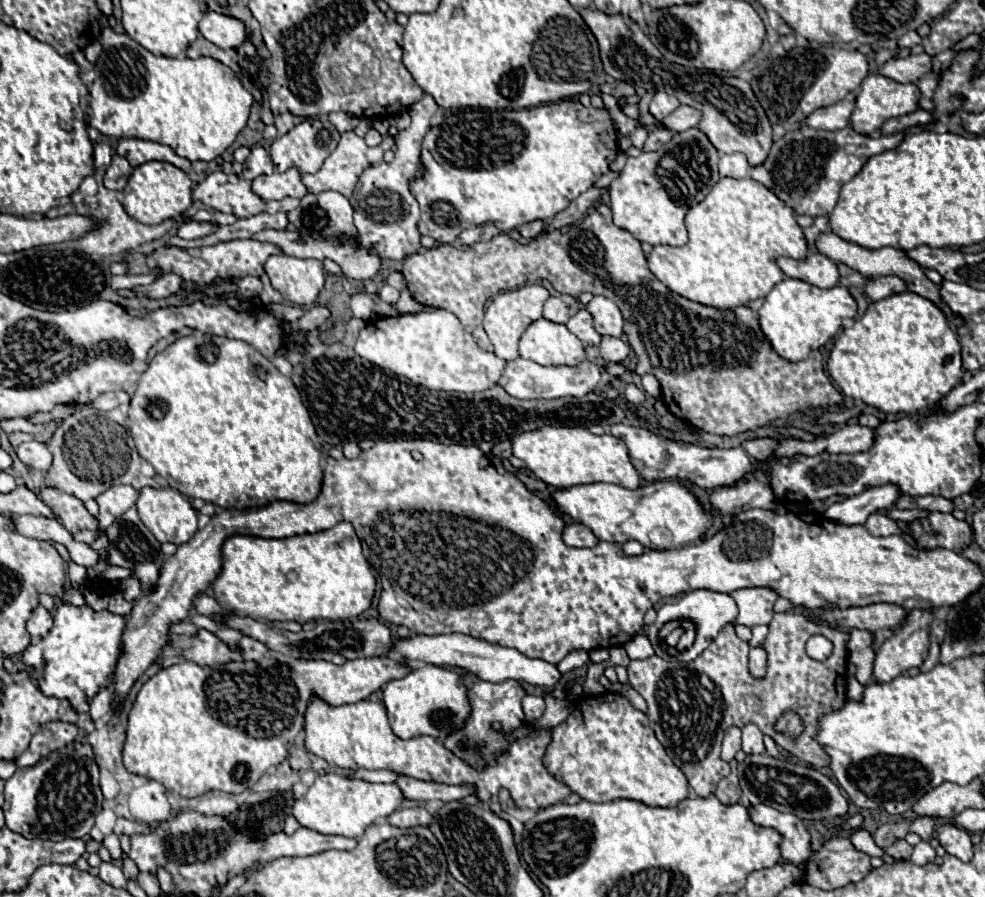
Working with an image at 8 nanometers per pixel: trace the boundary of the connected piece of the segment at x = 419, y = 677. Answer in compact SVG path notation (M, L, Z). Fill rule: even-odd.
M425 664L405 678L391 680L383 688L383 702L387 708L391 730L403 740L423 734L443 740L443 736L449 736L451 732L455 732L455 728L463 728L471 712L463 678L453 670L433 664Z

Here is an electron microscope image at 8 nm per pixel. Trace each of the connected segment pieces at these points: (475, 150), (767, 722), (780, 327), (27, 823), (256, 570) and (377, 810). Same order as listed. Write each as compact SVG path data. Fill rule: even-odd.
M577 98L559 100L553 104L543 104L535 108L523 108L523 110L481 110L481 108L459 108L459 110L439 110L431 120L431 130L427 132L423 140L423 152L421 152L421 176L409 180L409 190L417 198L421 208L421 220L417 224L421 234L427 234L435 238L439 244L453 244L459 234L469 226L481 226L481 224L495 224L501 232L509 232L521 224L533 222L533 220L549 220L555 216L555 212L561 212L567 208L571 200L575 200L579 194L591 188L591 184L601 176L609 172L609 162L613 162L617 156L617 132L613 128L613 120L605 108L587 108Z
M783 612L773 616L769 634L761 644L761 648L767 650L767 674L763 678L751 676L749 644L737 638L731 624L727 624L717 640L713 640L691 664L651 656L645 660L631 660L627 674L629 684L645 698L649 724L673 764L685 774L697 796L709 796L715 792L717 782L731 772L729 764L723 762L719 754L721 734L727 730L727 724L741 728L753 722L763 734L769 734L799 760L813 768L827 766L827 754L815 742L815 732L819 730L817 718L823 712L841 708L847 700L847 640L847 632L823 622L811 622L801 614ZM811 634L823 634L833 642L833 654L825 662L805 654L805 642ZM789 710L797 712L803 722L803 732L795 738L775 730L775 722Z
M783 278L765 298L765 304L759 310L759 322L763 334L779 352L779 356L787 360L805 360L811 350L825 346L843 326L845 318L853 318L857 314L857 302L851 296L847 286L833 286L829 290L821 290L813 284L795 278Z
M81 740L51 752L35 766L17 768L17 772L5 782L5 824L27 838L85 838L101 808L103 794L99 788L95 756Z
M339 522L335 524L333 528L327 528L327 530L321 530L321 532L315 532L315 534L299 534L299 536L289 536L289 538L259 538L259 536L241 536L241 534L235 534L235 536L229 536L223 546L221 546L221 572L219 576L213 580L213 594L217 598L217 602L229 610L229 612L239 612L239 614L245 614L245 616L255 616L255 618L263 618L263 620L295 620L299 624L305 624L305 622L311 622L311 620L343 620L343 618L353 618L353 616L359 616L361 612L365 612L369 606L371 606L371 600L373 600L373 594L375 594L375 578L371 574L371 568L361 552L361 542L353 530L353 526L349 522Z
M321 774L307 794L293 804L293 816L301 826L307 826L319 834L339 834L347 838L359 838L363 830L377 818L385 818L395 812L403 802L403 794L397 784L373 784L359 778L347 778L343 774Z

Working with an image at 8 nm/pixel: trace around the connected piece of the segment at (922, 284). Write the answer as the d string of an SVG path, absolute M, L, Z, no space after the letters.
M833 232L821 234L821 236L817 238L817 250L819 250L821 254L825 254L827 258L831 258L833 262L843 262L843 264L851 266L853 270L861 272L861 274L863 274L863 276L867 276L867 278L879 278L879 276L895 274L895 276L899 276L899 278L903 278L903 280L907 282L907 286L909 286L909 290L911 290L911 292L915 292L915 294L919 294L919 296L923 296L923 298L931 300L935 306L939 306L939 308L949 316L951 324L955 324L955 326L963 326L963 324L965 324L965 320L963 320L959 314L953 314L953 312L951 312L951 308L943 302L943 298L941 298L941 294L939 294L941 286L939 286L939 284L933 284L933 282L925 276L925 272L923 272L923 270L921 270L913 260L909 260L909 258L903 254L903 250L897 250L897 248L867 250L867 248L861 248L861 246L857 246L857 244L851 244L851 242L841 240L841 238L839 238L839 236L835 236Z

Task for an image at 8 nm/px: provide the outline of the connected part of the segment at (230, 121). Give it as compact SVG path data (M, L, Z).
M107 28L99 42L103 46L103 52L99 54L95 62L97 78L93 86L89 88L93 100L91 100L91 126L99 130L105 136L111 138L141 138L141 140L153 140L159 144L171 146L179 156L195 160L215 160L221 156L237 138L237 134L245 128L249 118L249 108L253 104L253 96L243 88L237 74L213 58L167 58L157 56L145 50L141 44L137 44L127 34L117 34L111 28Z

